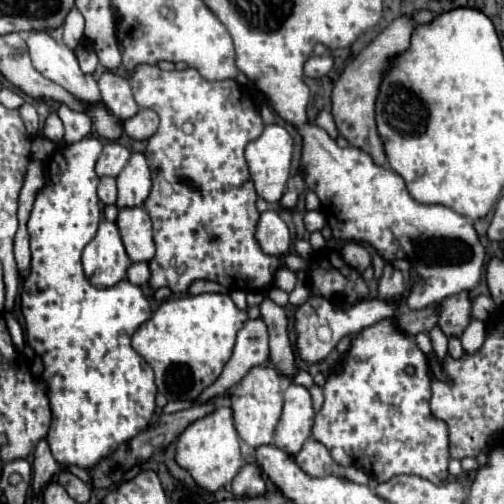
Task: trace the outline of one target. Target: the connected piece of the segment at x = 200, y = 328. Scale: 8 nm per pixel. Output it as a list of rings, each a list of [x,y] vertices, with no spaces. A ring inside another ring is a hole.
[[[227,294],[183,296],[165,300],[153,316],[135,330],[131,344],[153,368],[155,386],[169,402],[195,400],[219,378],[245,320],[247,312],[237,310]]]

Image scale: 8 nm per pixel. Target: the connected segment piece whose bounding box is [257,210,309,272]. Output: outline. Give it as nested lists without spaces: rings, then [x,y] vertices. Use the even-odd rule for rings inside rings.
[[[265,210],[261,214],[259,224],[257,224],[257,240],[259,240],[259,244],[261,244],[265,254],[285,256],[288,266],[293,266],[294,262],[294,268],[298,268],[294,269],[294,272],[309,269],[309,263],[305,259],[289,253],[292,245],[289,228],[279,218],[279,214],[275,210]]]

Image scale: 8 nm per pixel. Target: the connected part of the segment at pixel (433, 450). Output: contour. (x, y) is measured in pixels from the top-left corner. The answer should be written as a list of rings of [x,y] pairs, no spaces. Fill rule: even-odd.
[[[383,320],[375,326],[369,326],[365,328],[351,344],[351,350],[347,354],[347,358],[343,360],[343,372],[341,374],[329,374],[325,386],[323,386],[323,396],[325,396],[325,402],[323,402],[323,408],[315,414],[315,424],[313,424],[313,438],[317,442],[321,442],[331,458],[341,464],[341,466],[355,466],[355,468],[361,468],[365,470],[367,474],[371,474],[373,478],[377,478],[379,482],[387,482],[391,476],[399,476],[399,474],[415,474],[419,478],[425,478],[425,480],[431,480],[433,484],[441,484],[449,474],[447,474],[447,462],[449,462],[449,444],[447,444],[447,426],[445,422],[437,420],[431,416],[431,410],[429,410],[429,398],[431,398],[431,380],[427,376],[427,358],[423,356],[423,352],[417,348],[415,340],[407,334],[403,334],[397,326],[395,326],[395,320]],[[407,366],[413,366],[415,372],[413,374],[407,374],[405,368]]]

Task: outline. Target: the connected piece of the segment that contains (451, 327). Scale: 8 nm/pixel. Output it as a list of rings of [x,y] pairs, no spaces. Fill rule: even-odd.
[[[459,292],[455,296],[445,298],[439,304],[439,322],[437,326],[443,330],[447,338],[459,338],[467,324],[471,322],[471,296],[469,292]]]

